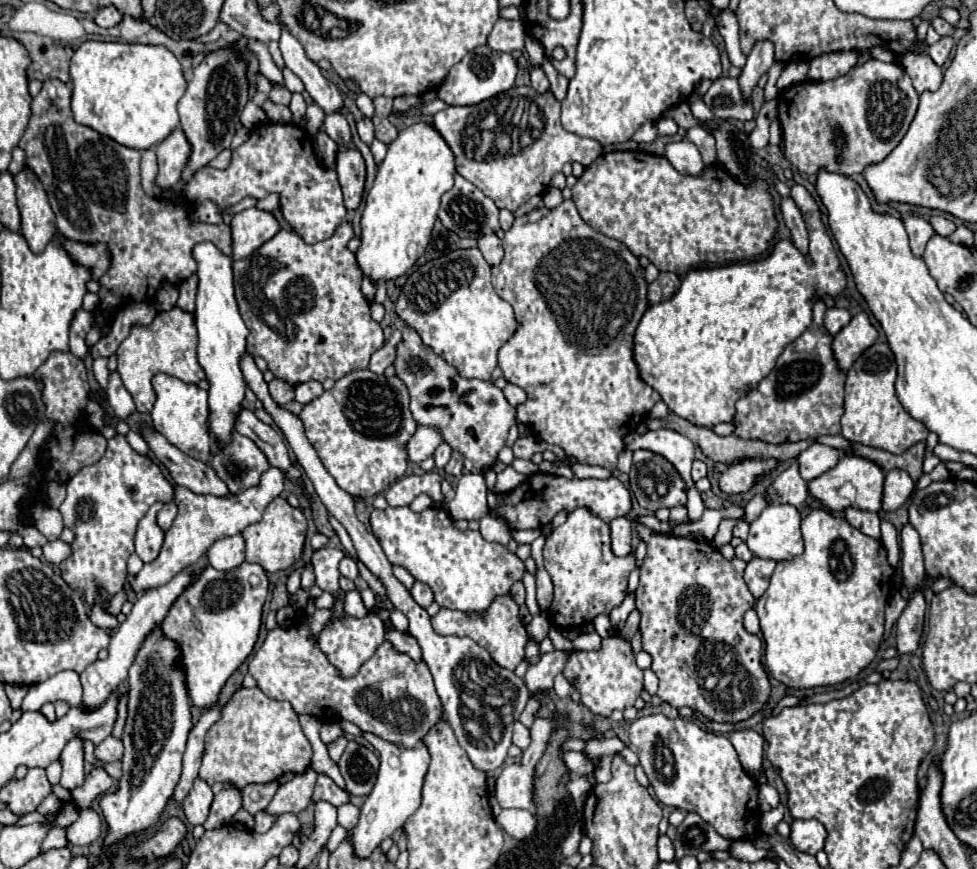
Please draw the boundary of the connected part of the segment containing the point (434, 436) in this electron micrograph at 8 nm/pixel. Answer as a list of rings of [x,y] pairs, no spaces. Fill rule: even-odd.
[[[420,425],[408,443],[408,459],[414,463],[420,463],[426,457],[430,457],[440,443],[442,443],[442,437],[438,429],[428,429],[426,425]]]

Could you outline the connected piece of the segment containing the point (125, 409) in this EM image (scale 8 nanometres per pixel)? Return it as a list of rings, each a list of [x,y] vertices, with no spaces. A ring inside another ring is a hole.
[[[116,371],[110,373],[108,401],[110,401],[110,407],[114,409],[114,413],[118,415],[118,419],[128,419],[136,411],[136,405],[132,401],[132,395],[124,389],[124,385],[120,381],[120,375]]]

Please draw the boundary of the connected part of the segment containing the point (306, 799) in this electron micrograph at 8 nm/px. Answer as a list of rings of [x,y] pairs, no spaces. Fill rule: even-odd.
[[[306,769],[304,773],[294,775],[292,781],[280,785],[266,811],[280,815],[280,813],[300,813],[302,809],[306,809],[306,805],[310,803],[316,777],[318,773],[314,769]]]

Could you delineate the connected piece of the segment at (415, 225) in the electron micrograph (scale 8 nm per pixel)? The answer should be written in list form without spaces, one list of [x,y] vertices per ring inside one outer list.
[[[414,123],[404,127],[398,137],[388,145],[386,159],[378,167],[378,175],[374,181],[374,187],[366,195],[366,209],[362,215],[362,235],[360,235],[360,247],[356,251],[358,267],[364,271],[364,275],[372,277],[372,281],[380,279],[396,279],[404,275],[416,259],[426,251],[426,245],[430,243],[430,233],[436,221],[436,213],[440,207],[442,195],[452,189],[454,185],[454,173],[456,163],[452,157],[452,149],[448,149],[448,143],[436,129],[432,129],[432,123]]]

